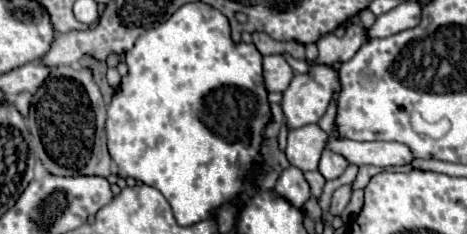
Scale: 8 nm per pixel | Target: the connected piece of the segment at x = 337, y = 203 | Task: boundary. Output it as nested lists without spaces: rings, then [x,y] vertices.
[[[344,184],[340,186],[334,194],[332,194],[332,204],[330,204],[330,212],[332,214],[340,214],[346,204],[350,202],[350,196],[352,196],[352,184]]]

